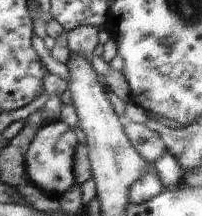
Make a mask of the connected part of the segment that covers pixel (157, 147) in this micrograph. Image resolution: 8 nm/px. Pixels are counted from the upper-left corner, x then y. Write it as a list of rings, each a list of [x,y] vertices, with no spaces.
[[[131,121],[124,126],[124,131],[131,146],[134,146],[149,165],[153,165],[165,154],[166,147],[163,139],[159,133],[150,130],[147,125]]]

